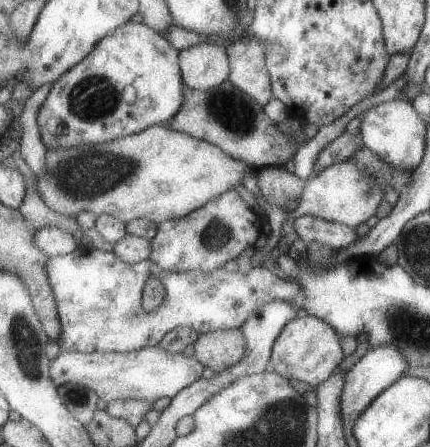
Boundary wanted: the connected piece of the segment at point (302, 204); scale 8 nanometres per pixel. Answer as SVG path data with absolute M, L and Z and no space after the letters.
M351 158L323 168L319 175L311 176L304 187L291 218L313 216L330 222L339 222L355 228L377 213L379 203L385 199L384 189L366 172L357 167L356 159Z

